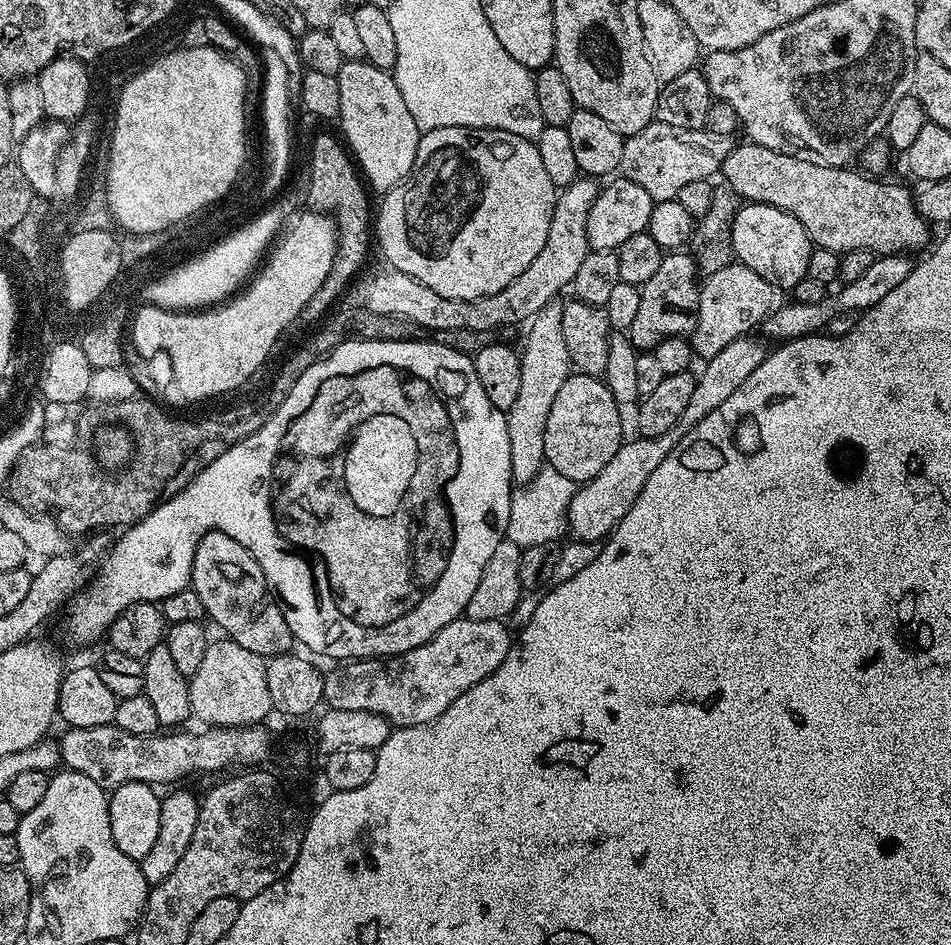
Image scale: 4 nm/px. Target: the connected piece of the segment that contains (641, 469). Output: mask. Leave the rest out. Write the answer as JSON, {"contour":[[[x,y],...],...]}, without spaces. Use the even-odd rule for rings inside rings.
{"contour":[[[756,334],[739,336],[737,340],[730,342],[730,346],[726,346],[726,350],[718,350],[718,354],[707,360],[703,365],[704,369],[698,372],[690,406],[686,406],[686,414],[682,414],[679,424],[675,424],[670,431],[661,436],[625,439],[618,454],[614,454],[614,458],[606,462],[602,474],[577,487],[568,508],[567,531],[572,531],[572,536],[577,541],[603,541],[612,529],[622,522],[622,518],[626,518],[630,506],[634,506],[638,494],[642,494],[646,478],[650,478],[650,474],[658,470],[662,458],[666,458],[666,454],[670,454],[670,450],[674,450],[678,441],[698,422],[702,422],[706,414],[718,410],[718,406],[722,406],[722,402],[726,402],[726,398],[730,398],[730,394],[734,394],[734,390],[738,390],[738,386],[742,386],[742,382],[746,382],[746,378],[750,378],[750,374],[754,374],[758,366],[762,366],[768,353],[769,349],[764,348],[763,342]]]}

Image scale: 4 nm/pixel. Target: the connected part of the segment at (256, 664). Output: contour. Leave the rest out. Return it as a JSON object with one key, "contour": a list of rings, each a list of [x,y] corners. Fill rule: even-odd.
{"contour":[[[227,638],[209,643],[198,670],[188,681],[188,693],[190,694],[190,706],[192,716],[200,719],[204,726],[214,728],[244,728],[249,724],[260,724],[268,715],[273,715],[270,690],[266,687],[266,660],[265,657],[254,654],[254,650],[246,650],[246,646],[238,646],[238,642]]]}

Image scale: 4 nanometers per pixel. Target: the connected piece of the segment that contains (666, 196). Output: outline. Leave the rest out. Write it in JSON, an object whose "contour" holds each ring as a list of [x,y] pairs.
{"contour":[[[659,122],[647,124],[638,134],[627,137],[622,146],[622,162],[619,171],[623,179],[638,182],[652,201],[674,200],[678,190],[690,182],[706,180],[723,169],[724,160],[734,147],[733,141],[704,128],[682,130],[678,126],[666,126]]]}

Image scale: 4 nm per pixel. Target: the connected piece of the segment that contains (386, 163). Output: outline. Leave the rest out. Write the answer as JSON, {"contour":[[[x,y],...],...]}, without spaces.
{"contour":[[[365,59],[345,60],[335,78],[338,94],[342,94],[338,125],[344,131],[343,139],[367,187],[373,193],[386,194],[412,173],[422,135],[420,128],[406,107],[391,71],[369,64]]]}

